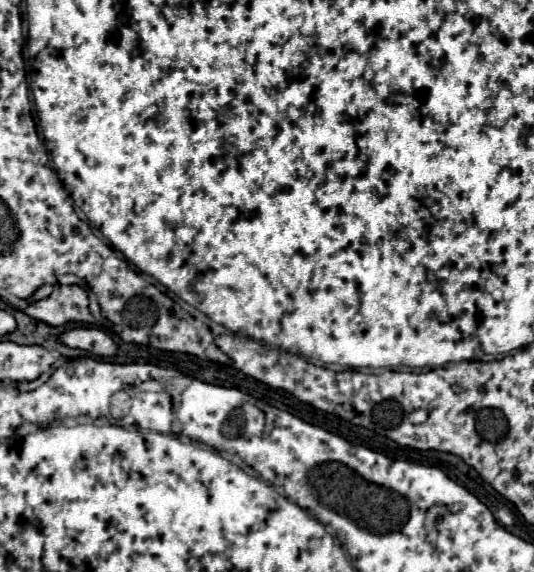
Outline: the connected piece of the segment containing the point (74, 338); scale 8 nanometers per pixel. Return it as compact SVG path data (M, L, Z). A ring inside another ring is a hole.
M76 328L76 330L64 332L62 340L70 348L82 348L86 352L92 352L92 354L104 356L104 358L116 356L116 352L118 352L116 342L98 328Z

